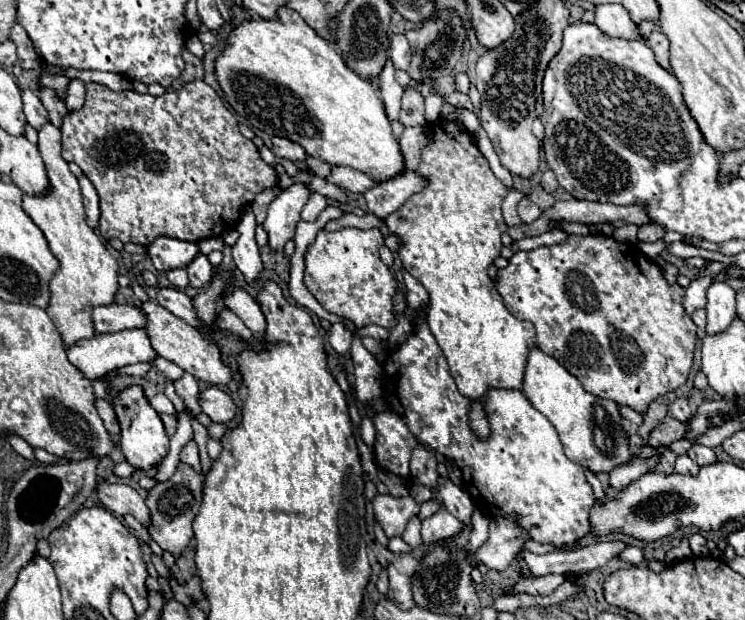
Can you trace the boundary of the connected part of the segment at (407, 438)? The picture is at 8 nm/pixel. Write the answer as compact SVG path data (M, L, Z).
M380 412L372 418L376 426L374 456L380 468L408 480L410 478L410 452L418 444L414 434L394 412Z

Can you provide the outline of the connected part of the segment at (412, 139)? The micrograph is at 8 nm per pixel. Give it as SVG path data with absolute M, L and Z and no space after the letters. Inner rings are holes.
M426 126L418 128L406 128L400 136L400 150L404 156L404 172L412 172L418 168L420 162L420 150L426 144Z

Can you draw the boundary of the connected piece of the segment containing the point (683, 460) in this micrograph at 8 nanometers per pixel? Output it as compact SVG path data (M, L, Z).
M682 454L682 456L678 456L674 470L676 470L678 474L690 474L690 476L694 476L694 474L698 474L700 466L698 466L694 460L690 460L686 454Z

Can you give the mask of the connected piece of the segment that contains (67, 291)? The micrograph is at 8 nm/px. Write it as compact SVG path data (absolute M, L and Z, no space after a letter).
M48 122L38 130L38 150L46 164L50 188L38 196L24 194L22 210L44 232L50 252L60 262L56 274L50 280L50 302L46 312L60 332L64 346L72 346L76 340L92 338L96 334L90 318L92 308L114 302L118 290L118 262L86 224L80 186L76 176L70 172L68 162L60 156L60 130L54 124Z

